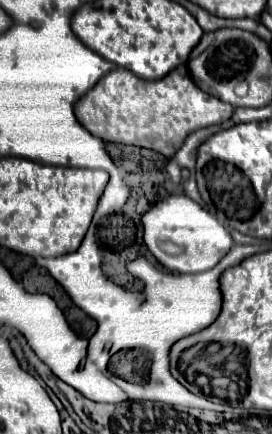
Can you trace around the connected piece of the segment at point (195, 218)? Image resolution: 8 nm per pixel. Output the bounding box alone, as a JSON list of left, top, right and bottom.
[142,195,234,273]

